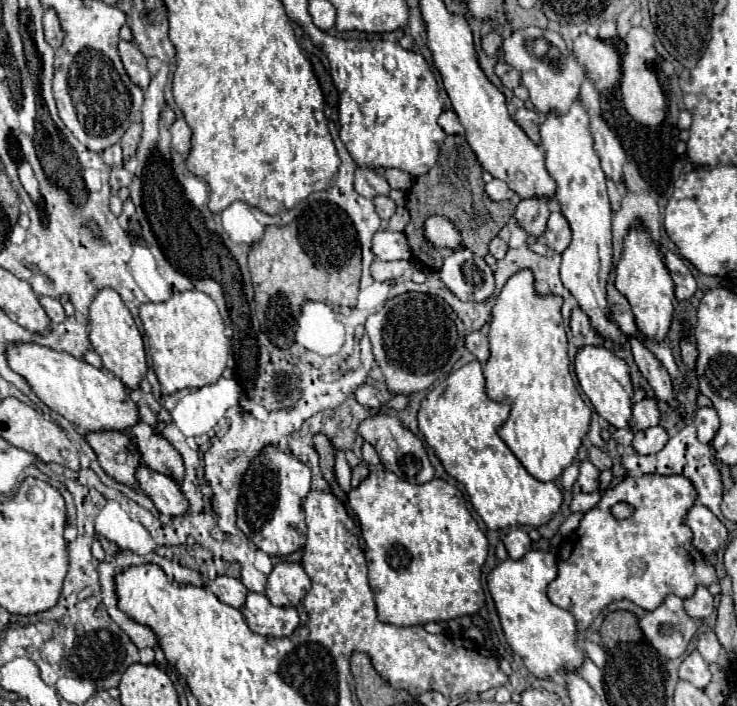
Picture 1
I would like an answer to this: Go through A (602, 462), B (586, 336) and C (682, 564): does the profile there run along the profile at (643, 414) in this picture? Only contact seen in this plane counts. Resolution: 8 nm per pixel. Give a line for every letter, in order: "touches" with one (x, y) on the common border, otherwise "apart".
A: apart
B: apart
C: apart

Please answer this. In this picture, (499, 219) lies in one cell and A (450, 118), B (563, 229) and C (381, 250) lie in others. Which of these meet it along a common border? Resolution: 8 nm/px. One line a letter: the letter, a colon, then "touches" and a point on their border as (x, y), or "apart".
A: touches (455, 135)
B: apart
C: touches (408, 245)

